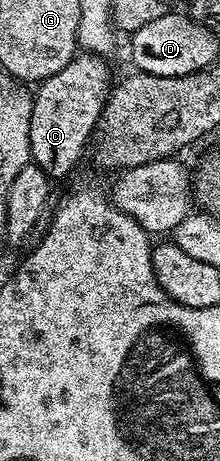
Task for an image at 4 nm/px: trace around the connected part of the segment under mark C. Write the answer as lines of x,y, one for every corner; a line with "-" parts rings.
80,53
72,62
65,64
61,72
38,83
31,99
31,119
29,120
29,142
31,144
31,162
46,172
52,180
63,178
83,158
87,150
87,141
93,138
103,116
103,107
113,86
113,78
107,75
103,67
104,59
97,54

